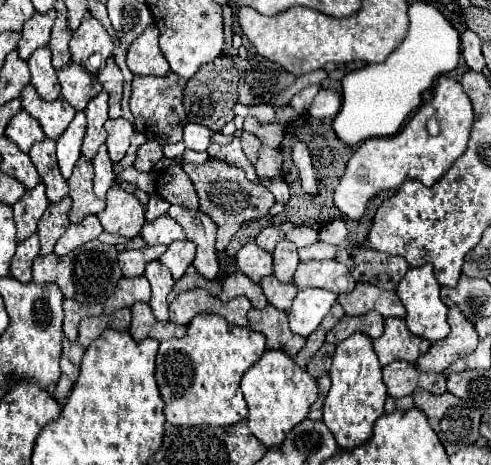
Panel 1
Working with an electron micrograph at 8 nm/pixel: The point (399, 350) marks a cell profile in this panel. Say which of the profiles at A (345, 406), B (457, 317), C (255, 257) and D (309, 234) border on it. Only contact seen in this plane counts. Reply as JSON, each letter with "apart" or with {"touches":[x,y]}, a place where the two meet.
{"A":{"touches":[376,354]},"B":{"touches":[423,354]},"C":"apart","D":"apart"}

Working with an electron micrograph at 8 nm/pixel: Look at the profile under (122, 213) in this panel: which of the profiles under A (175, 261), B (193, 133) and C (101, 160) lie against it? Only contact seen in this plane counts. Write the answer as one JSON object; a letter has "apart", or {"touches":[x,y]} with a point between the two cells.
{"A":"apart","B":"apart","C":{"touches":[107,191]}}

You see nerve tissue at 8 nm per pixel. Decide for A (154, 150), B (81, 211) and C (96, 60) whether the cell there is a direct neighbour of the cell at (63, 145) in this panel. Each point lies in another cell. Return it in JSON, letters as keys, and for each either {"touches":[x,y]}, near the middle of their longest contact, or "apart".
{"A":"apart","B":{"touches":[73,167]},"C":"apart"}

